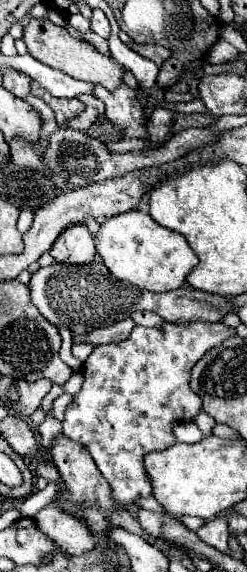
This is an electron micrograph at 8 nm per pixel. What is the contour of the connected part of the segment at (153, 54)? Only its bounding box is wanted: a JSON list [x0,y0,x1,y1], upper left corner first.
[130,43,170,65]

